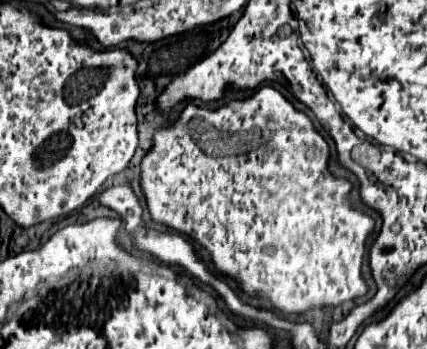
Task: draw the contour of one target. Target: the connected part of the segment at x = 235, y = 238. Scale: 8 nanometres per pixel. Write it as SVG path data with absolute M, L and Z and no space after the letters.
M263 85L251 97L231 99L229 103L225 103L219 109L207 109L207 107L201 107L191 101L183 107L183 111L177 115L177 119L173 123L169 123L167 127L155 129L153 145L141 159L141 191L145 195L151 219L155 223L163 223L163 225L191 237L201 247L205 247L213 259L215 269L219 273L231 277L245 295L249 295L249 297L259 295L261 299L267 299L271 303L271 307L283 315L303 315L311 309L337 307L345 301L363 297L369 291L367 283L363 281L361 267L363 267L363 259L365 259L365 241L373 233L375 221L373 221L373 217L365 215L363 211L357 211L351 205L349 197L351 197L353 185L343 177L333 177L333 173L327 167L329 155L331 155L329 143L317 133L311 119L303 111L295 109L293 103L287 101L277 89Z

